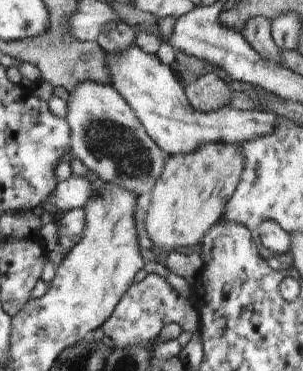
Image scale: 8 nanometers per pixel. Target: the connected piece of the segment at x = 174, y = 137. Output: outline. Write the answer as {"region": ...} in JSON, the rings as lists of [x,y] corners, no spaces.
{"region":[[[129,44],[120,52],[105,53],[110,84],[125,98],[140,119],[145,133],[167,156],[191,153],[205,142],[244,144],[259,135],[272,134],[280,124],[273,112],[257,108],[236,110],[229,105],[212,112],[193,109],[174,67],[165,65],[157,54],[145,53],[137,44]]]}

